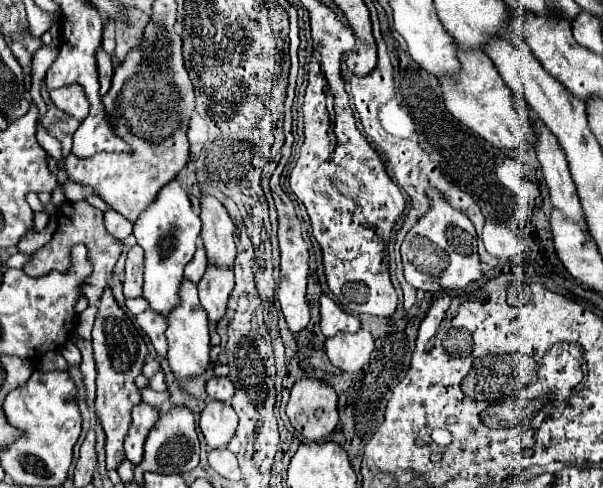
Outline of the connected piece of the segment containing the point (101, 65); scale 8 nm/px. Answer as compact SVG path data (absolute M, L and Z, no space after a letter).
M98 49L96 61L98 61L98 71L100 71L100 95L104 95L112 83L114 65L112 65L112 57L104 49Z

